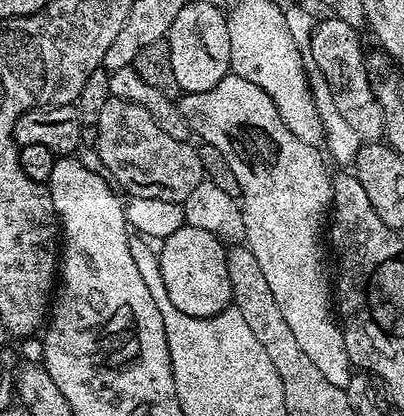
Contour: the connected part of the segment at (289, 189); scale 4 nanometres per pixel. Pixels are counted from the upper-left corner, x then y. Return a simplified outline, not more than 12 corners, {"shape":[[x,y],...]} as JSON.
{"shape":[[257,83],[177,104],[229,159],[245,247],[333,387],[353,376],[323,270],[332,178]]}

